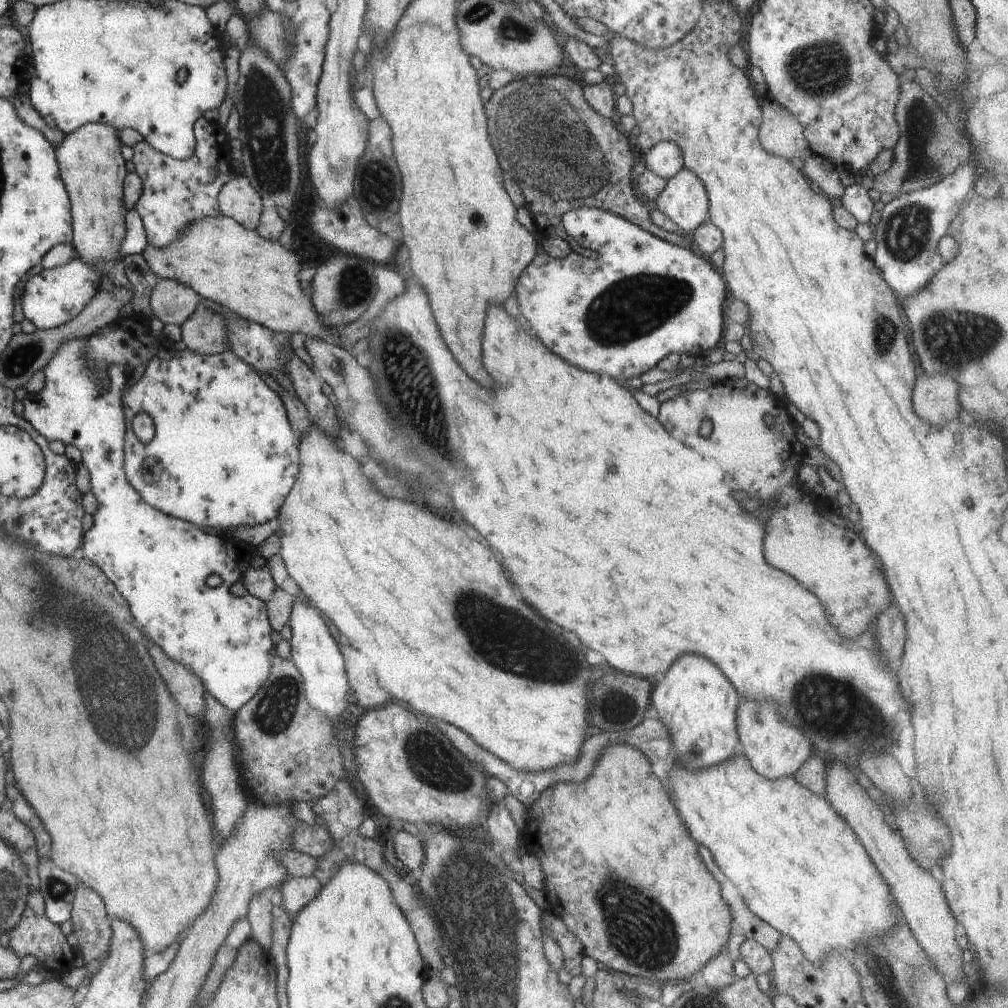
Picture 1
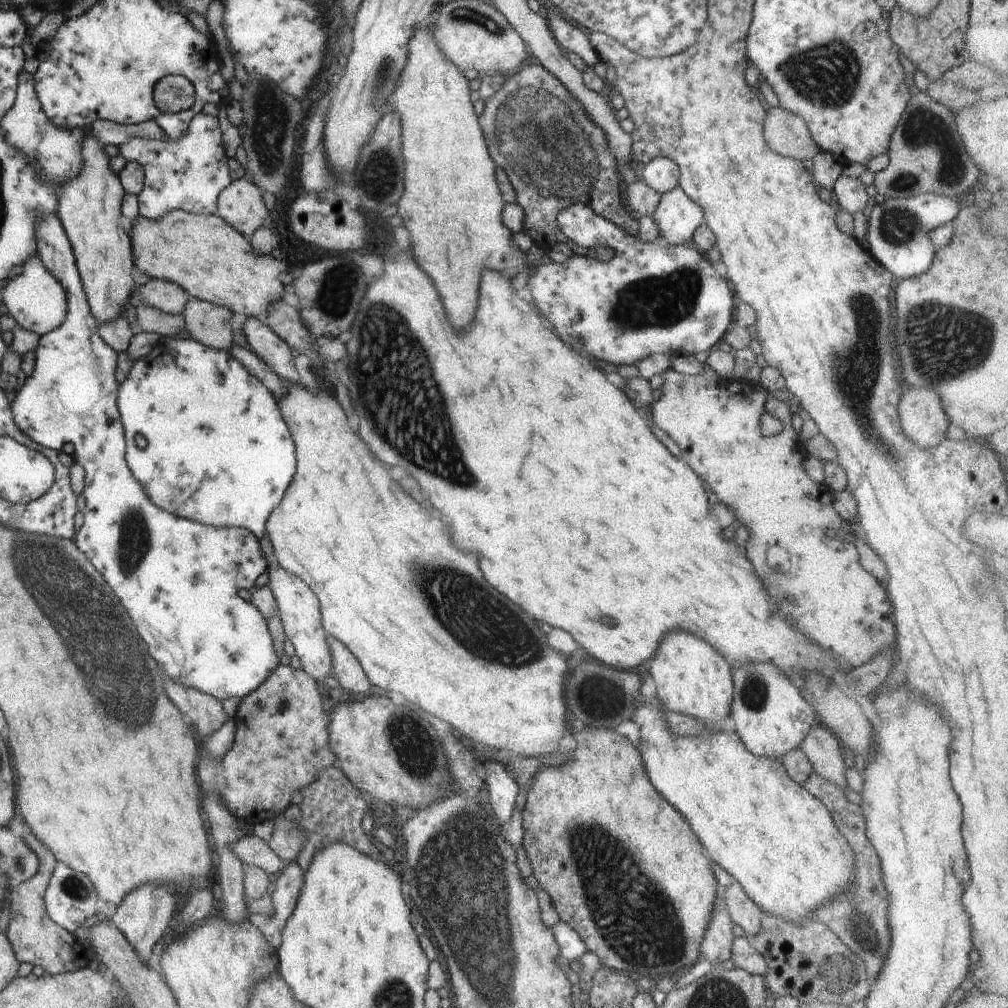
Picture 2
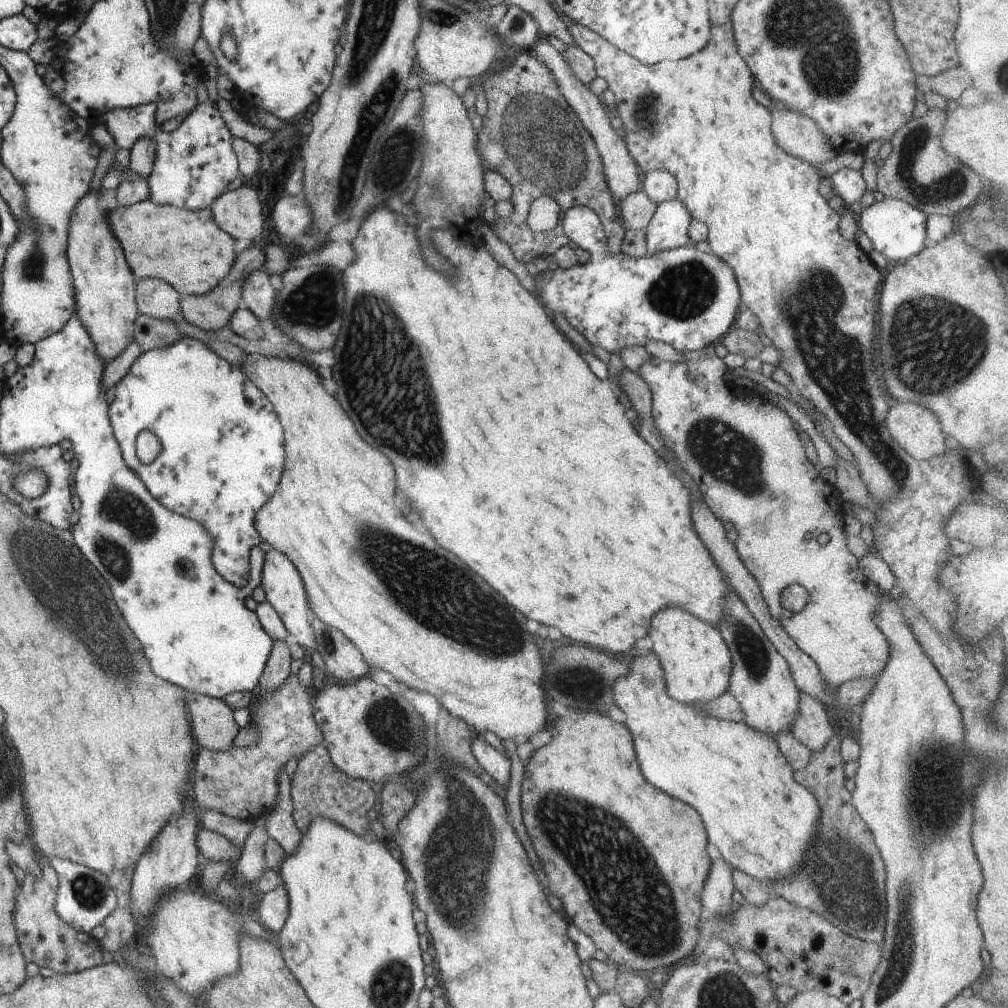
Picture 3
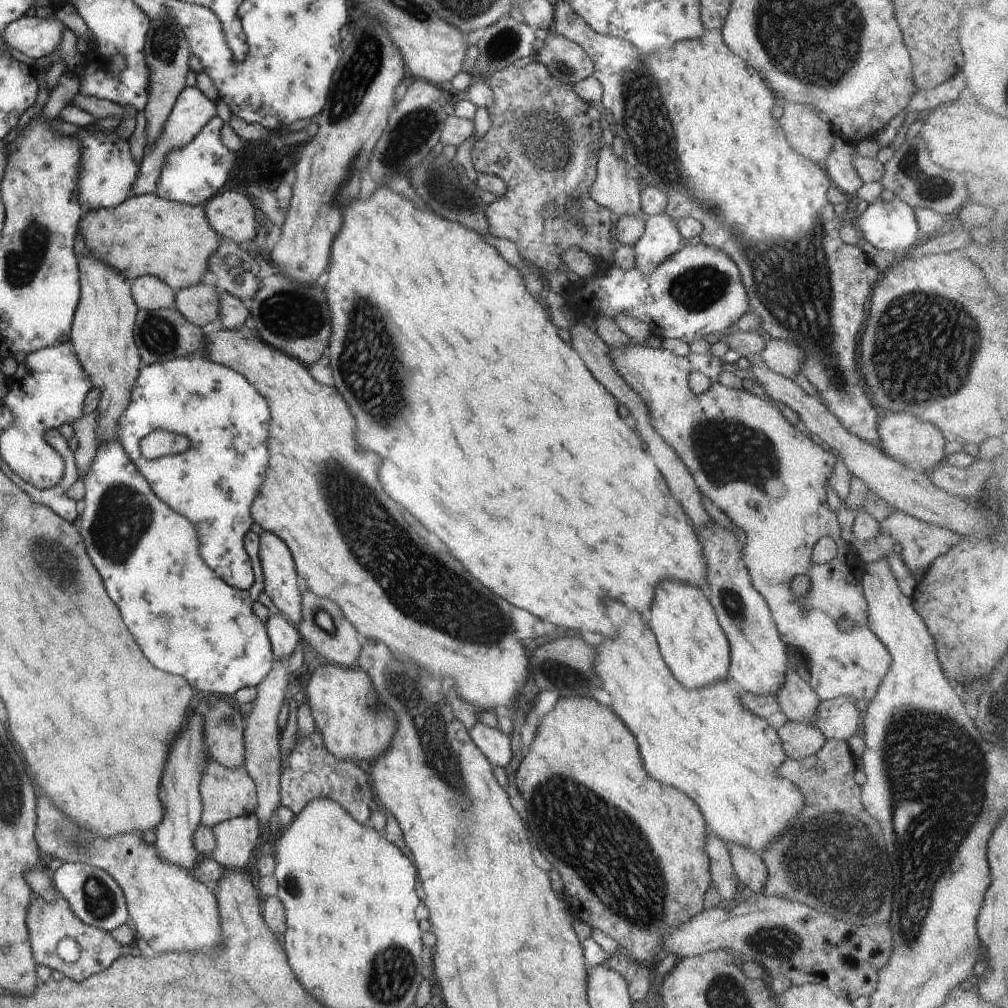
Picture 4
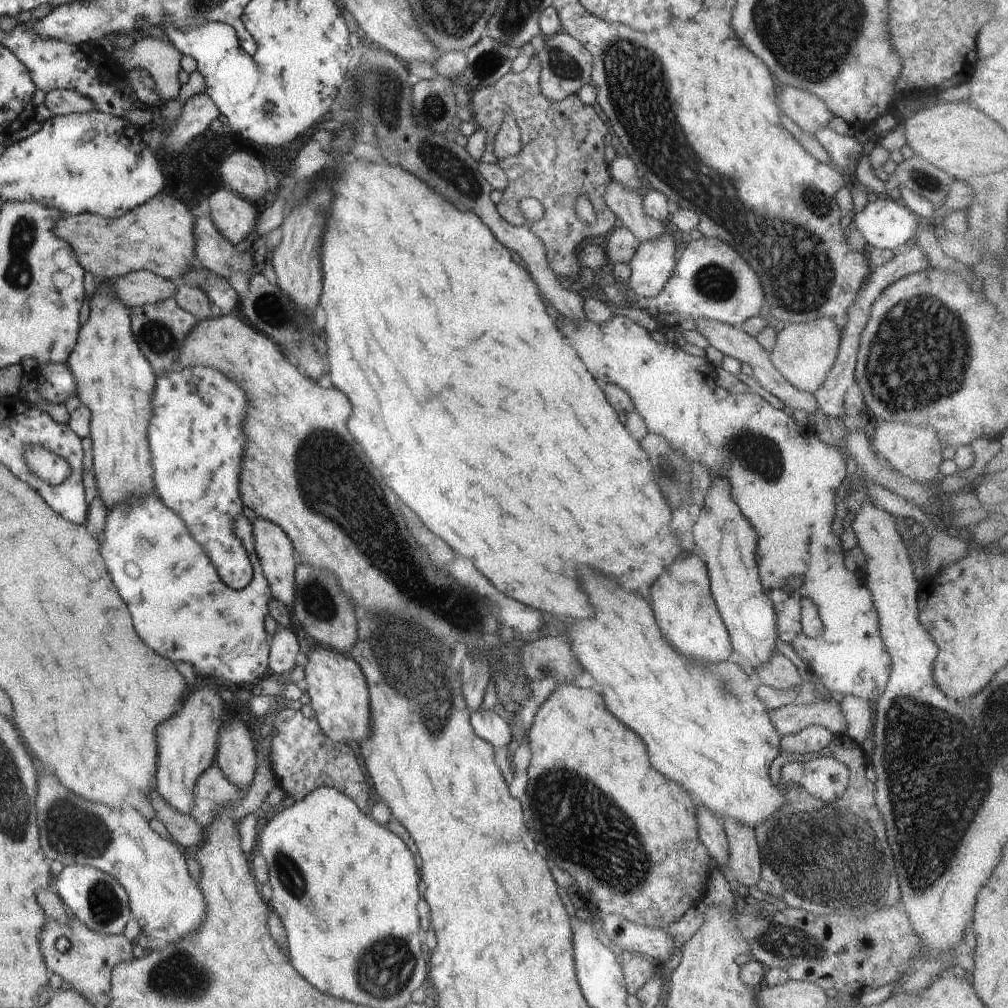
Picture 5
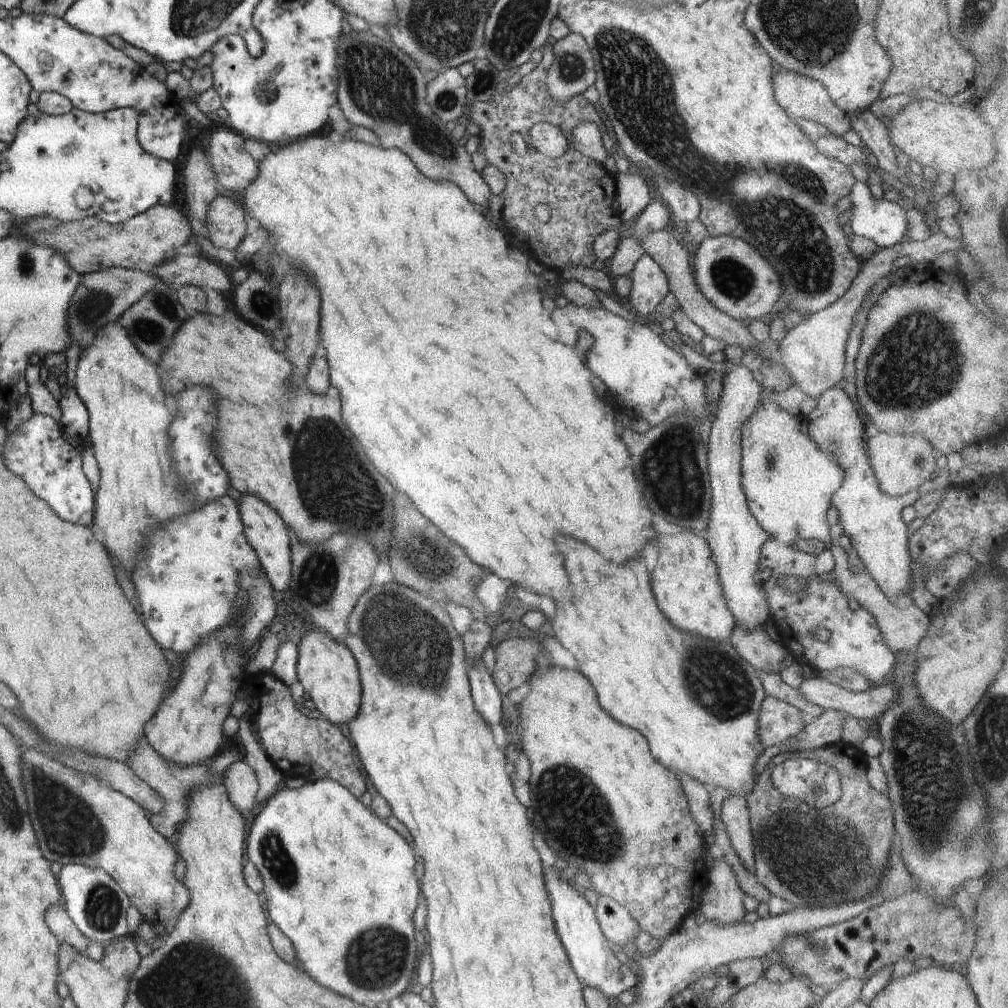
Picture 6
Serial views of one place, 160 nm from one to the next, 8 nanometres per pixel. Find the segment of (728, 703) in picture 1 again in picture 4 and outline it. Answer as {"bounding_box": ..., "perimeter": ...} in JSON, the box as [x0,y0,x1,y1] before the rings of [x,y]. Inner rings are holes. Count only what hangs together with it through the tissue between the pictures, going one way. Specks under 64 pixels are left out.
{"bounding_box":[650,580,731,689],"perimeter":[[[662,580],[654,588],[650,628],[674,678],[687,689],[697,689],[729,676],[731,648],[708,594],[700,587],[678,580]]]}

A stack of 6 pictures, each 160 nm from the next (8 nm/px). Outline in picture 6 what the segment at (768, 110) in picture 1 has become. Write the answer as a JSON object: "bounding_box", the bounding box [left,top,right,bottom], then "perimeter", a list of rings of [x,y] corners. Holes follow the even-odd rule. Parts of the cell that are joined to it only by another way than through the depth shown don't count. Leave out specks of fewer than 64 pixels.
{"bounding_box":[773,70,851,136],"perimeter":[[[780,70],[773,76],[773,91],[778,104],[789,114],[792,119],[802,117],[824,125],[834,136],[844,136],[851,129],[850,116],[847,115],[830,98],[826,87],[817,80],[811,79],[796,72]]]}

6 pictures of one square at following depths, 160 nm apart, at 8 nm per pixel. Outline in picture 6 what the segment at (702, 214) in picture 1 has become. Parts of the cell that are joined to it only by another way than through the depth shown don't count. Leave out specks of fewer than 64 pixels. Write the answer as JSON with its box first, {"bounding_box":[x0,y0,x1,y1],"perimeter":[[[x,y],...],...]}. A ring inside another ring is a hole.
{"bounding_box":[625,253,671,320],"perimeter":[[[645,253],[637,260],[629,277],[631,291],[625,302],[631,312],[646,320],[671,291],[666,275],[656,261]]]}

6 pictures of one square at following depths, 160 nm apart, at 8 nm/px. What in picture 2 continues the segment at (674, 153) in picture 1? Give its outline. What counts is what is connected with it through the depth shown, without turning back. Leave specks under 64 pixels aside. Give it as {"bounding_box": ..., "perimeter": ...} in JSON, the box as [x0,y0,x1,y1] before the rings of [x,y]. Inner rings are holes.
{"bounding_box":[643,157,679,194],"perimeter":[[[666,157],[653,158],[644,166],[643,181],[660,194],[674,190],[679,186],[679,168]]]}

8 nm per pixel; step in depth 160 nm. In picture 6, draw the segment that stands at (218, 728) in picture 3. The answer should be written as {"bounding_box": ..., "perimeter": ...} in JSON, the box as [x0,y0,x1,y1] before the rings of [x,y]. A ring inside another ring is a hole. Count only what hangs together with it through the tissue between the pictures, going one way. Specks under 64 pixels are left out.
{"bounding_box":[222,760,259,812],"perimeter":[[[244,760],[231,764],[222,773],[230,802],[238,812],[248,812],[255,805],[259,782],[254,769]]]}

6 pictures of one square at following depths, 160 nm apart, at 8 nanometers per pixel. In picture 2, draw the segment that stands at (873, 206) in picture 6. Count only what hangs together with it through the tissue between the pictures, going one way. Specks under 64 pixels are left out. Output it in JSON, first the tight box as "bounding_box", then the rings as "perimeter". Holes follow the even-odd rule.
{"bounding_box":[867,194,958,279],"perimeter":[[[935,194],[907,199],[885,199],[875,205],[867,217],[868,251],[896,278],[905,279],[923,273],[932,264],[937,249],[931,243],[929,232],[957,217],[958,200]]]}

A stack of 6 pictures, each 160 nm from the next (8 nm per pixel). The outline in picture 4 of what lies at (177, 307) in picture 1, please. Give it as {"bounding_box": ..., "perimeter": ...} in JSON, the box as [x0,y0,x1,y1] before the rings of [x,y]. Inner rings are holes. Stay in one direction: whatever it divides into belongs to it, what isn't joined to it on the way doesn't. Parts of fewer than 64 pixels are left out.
{"bounding_box":[130,275,175,311],"perimeter":[[[144,275],[130,281],[131,293],[139,309],[155,311],[175,306],[175,291],[157,276]]]}

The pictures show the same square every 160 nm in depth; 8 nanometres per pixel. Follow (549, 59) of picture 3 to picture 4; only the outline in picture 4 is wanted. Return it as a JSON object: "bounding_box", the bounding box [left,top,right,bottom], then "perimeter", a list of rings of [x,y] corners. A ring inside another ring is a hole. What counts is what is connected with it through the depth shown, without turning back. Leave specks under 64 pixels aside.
{"bounding_box":[588,143,641,217],"perimeter":[[[602,143],[597,162],[597,177],[588,194],[600,206],[618,216],[638,217],[641,210],[641,191],[638,181],[626,174],[624,158],[618,158],[612,146]]]}

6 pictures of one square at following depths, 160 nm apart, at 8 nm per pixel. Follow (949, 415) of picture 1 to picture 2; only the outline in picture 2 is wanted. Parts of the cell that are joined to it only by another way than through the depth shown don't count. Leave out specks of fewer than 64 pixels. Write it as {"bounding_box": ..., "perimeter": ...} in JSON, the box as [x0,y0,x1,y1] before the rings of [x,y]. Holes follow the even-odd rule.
{"bounding_box":[898,388,948,448],"perimeter":[[[906,388],[898,406],[900,426],[908,440],[920,448],[934,448],[944,440],[948,420],[934,390]]]}

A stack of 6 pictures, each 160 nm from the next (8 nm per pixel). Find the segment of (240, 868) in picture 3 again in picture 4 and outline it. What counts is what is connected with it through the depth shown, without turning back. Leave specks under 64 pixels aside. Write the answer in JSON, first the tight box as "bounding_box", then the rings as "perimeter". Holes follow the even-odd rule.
{"bounding_box":[244,662,288,822],"perimeter":[[[275,662],[273,669],[268,676],[256,687],[258,690],[257,698],[252,702],[253,709],[249,716],[245,718],[246,727],[244,729],[245,744],[245,768],[252,777],[256,790],[257,808],[255,815],[259,822],[268,822],[274,810],[281,804],[281,752],[279,747],[280,735],[277,726],[278,713],[284,702],[286,686],[288,686],[287,671],[284,663]]]}

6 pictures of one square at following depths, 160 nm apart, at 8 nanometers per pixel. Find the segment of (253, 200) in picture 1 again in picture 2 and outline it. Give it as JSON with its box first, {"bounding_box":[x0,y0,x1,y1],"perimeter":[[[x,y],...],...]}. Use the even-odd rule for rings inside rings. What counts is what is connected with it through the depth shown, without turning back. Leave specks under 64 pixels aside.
{"bounding_box":[215,178,269,239],"perimeter":[[[246,178],[232,181],[222,189],[215,214],[247,239],[269,220],[261,190]]]}

